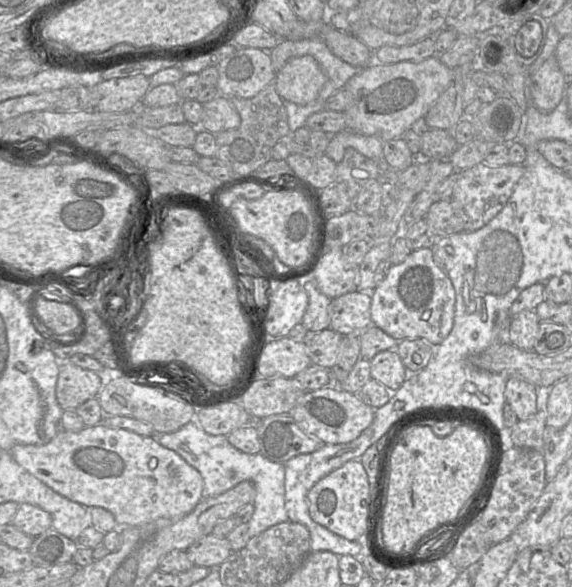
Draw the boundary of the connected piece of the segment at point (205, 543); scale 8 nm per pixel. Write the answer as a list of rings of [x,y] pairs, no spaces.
[[[209,534],[193,543],[186,553],[195,566],[217,568],[231,555],[232,549],[226,538]]]

